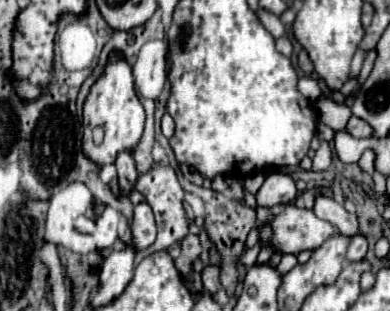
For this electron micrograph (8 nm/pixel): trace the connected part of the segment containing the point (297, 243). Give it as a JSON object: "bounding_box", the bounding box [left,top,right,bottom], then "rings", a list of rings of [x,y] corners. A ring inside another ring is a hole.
{"bounding_box":[264,203,336,255],"rings":[[[292,203],[274,215],[270,227],[272,239],[264,243],[264,247],[270,245],[278,253],[282,251],[282,255],[298,255],[304,249],[318,249],[328,237],[336,233],[336,229],[330,223],[318,219],[314,211],[300,209]]]}

